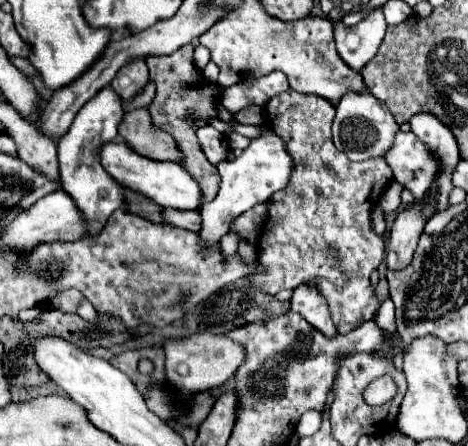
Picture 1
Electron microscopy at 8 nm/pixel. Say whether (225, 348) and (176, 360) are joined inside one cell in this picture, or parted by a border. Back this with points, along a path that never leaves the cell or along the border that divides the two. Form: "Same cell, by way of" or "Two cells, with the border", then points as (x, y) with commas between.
Same cell, by way of (181, 353)

